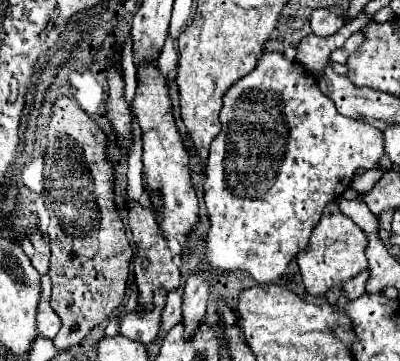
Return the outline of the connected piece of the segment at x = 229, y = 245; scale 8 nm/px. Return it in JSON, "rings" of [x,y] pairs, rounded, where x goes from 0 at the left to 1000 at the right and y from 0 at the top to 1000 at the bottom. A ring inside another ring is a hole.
{"rings":[[[660,147],[630,202],[605,213],[560,263],[550,302],[555,363],[525,402],[510,463],[510,557],[525,601],[520,723],[505,756],[470,767],[455,817],[460,939],[480,939],[510,889],[535,751],[620,751],[645,784],[675,784],[710,756],[720,729],[770,679],[770,657],[805,596],[810,568],[855,546],[895,468],[940,468],[960,424],[955,368],[910,335],[880,335],[840,307],[830,274],[800,258],[790,219],[755,175],[710,147]]]}

